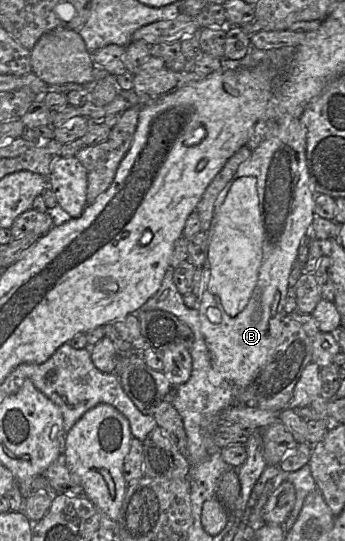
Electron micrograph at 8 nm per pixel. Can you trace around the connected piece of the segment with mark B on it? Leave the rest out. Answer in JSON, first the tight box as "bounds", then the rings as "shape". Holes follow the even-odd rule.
{"bounds":[198,115,315,387],"shape":[[[282,115],[278,118],[271,118],[271,119],[268,119],[268,120],[275,120],[276,121],[276,125],[273,127],[272,131],[270,132],[270,136],[268,138],[266,138],[255,150],[253,150],[251,156],[239,166],[239,168],[237,169],[237,172],[234,175],[233,180],[230,181],[225,186],[225,188],[221,191],[221,193],[219,194],[219,196],[217,198],[216,206],[215,206],[214,213],[213,213],[213,218],[212,218],[212,221],[211,221],[211,226],[210,226],[210,228],[208,229],[208,232],[207,232],[207,235],[208,235],[207,260],[204,263],[204,265],[202,266],[204,292],[202,294],[202,298],[199,300],[199,308],[198,308],[199,318],[200,318],[200,323],[201,323],[201,326],[200,326],[201,333],[204,337],[206,346],[207,346],[209,352],[210,352],[213,368],[216,371],[220,372],[223,375],[224,378],[230,380],[236,387],[244,387],[244,386],[247,386],[248,384],[250,384],[257,377],[257,375],[264,368],[264,366],[268,363],[268,361],[270,359],[270,355],[274,352],[274,350],[277,346],[277,341],[278,341],[278,338],[279,338],[280,333],[281,333],[281,320],[286,315],[284,313],[284,306],[285,306],[287,291],[288,291],[288,288],[290,287],[289,286],[289,275],[291,273],[292,266],[293,266],[294,262],[298,261],[297,257],[298,257],[298,250],[299,250],[301,240],[305,235],[310,233],[311,225],[312,225],[312,222],[315,218],[315,193],[313,191],[313,187],[312,187],[312,183],[311,183],[311,180],[310,180],[310,175],[309,175],[308,167],[307,167],[307,160],[306,160],[306,134],[305,134],[305,131],[304,131],[303,127],[301,126],[300,120],[299,120],[299,118],[295,118],[295,117],[292,117],[290,115]],[[209,307],[215,307],[220,311],[221,321],[219,323],[215,324],[215,323],[212,323],[211,321],[208,320],[207,309]]]}

